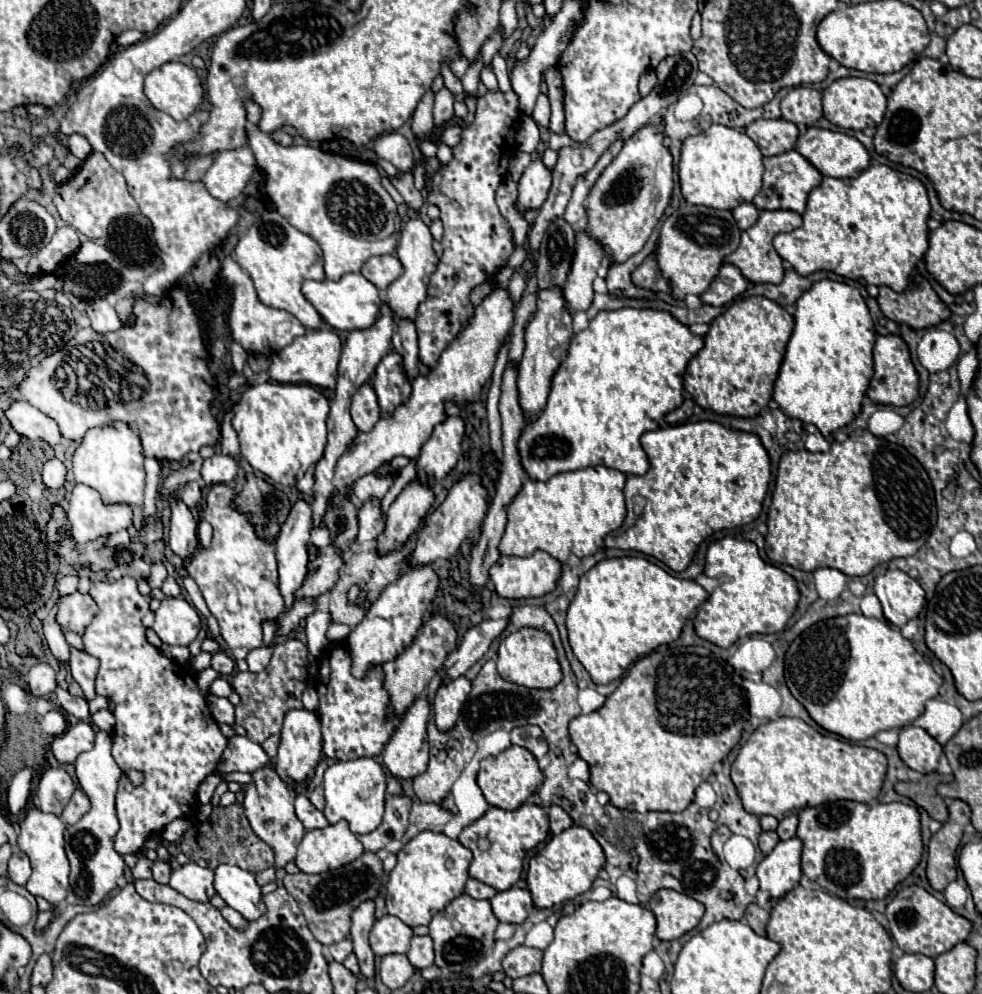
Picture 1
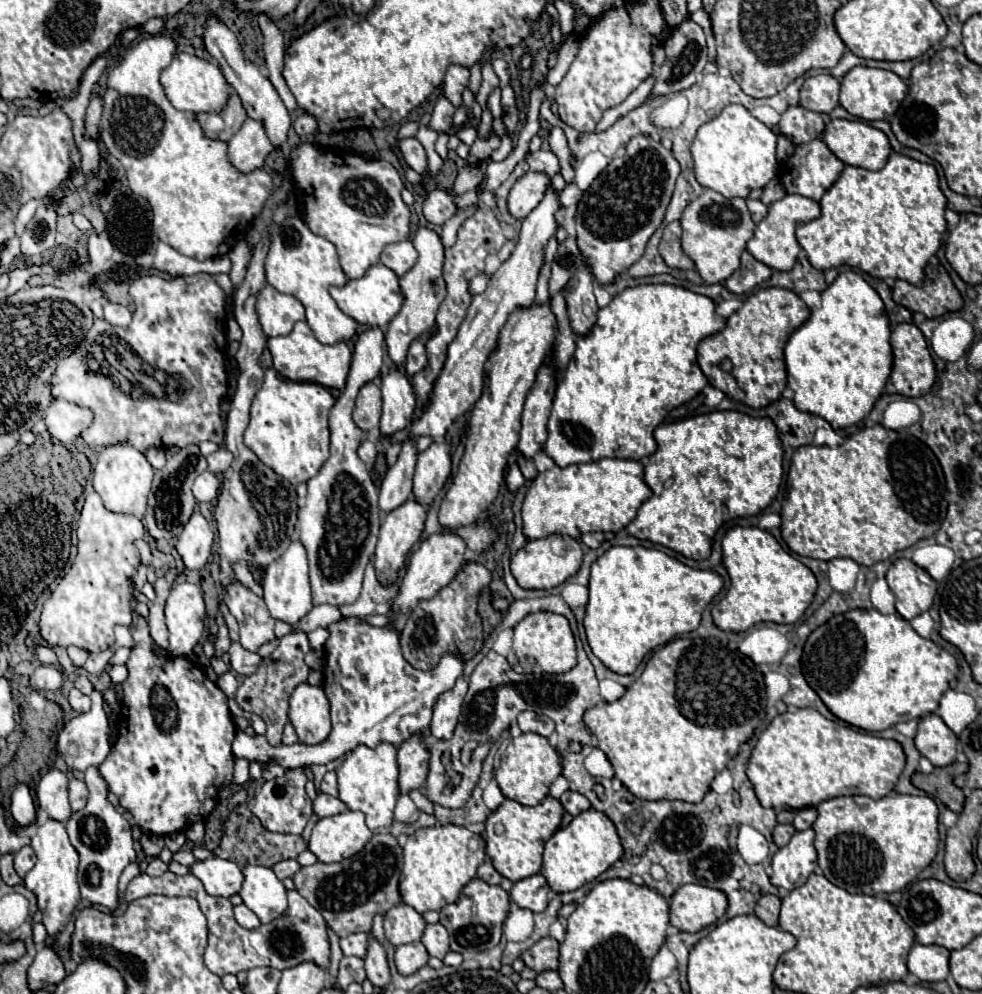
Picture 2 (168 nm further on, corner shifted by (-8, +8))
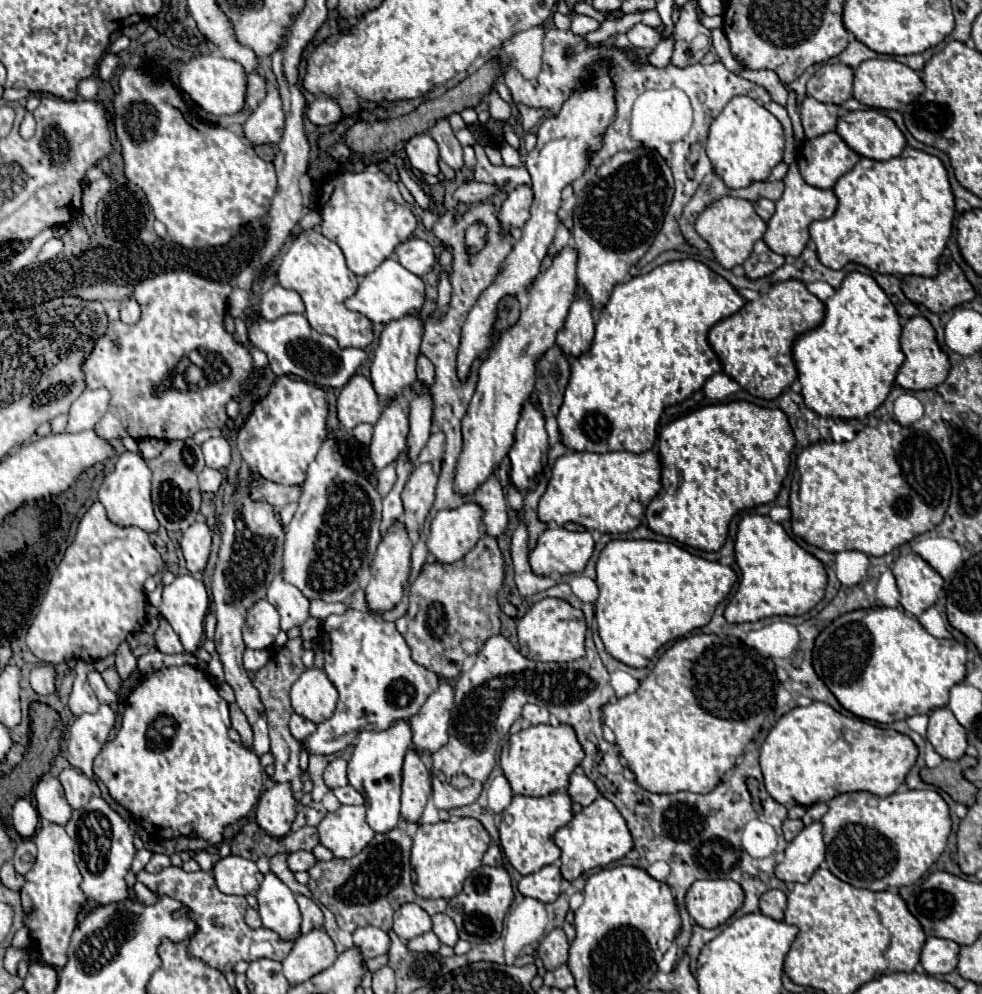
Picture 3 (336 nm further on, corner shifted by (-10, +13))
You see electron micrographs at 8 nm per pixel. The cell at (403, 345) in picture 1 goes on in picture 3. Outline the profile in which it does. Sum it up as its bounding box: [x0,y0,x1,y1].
[416,355,434,387]

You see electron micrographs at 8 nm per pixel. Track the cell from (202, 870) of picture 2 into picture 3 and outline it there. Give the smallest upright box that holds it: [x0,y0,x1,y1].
[212,855,260,895]

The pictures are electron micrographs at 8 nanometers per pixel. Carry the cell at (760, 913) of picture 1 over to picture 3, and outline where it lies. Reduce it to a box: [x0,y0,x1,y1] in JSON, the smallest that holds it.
[760,891,786,921]

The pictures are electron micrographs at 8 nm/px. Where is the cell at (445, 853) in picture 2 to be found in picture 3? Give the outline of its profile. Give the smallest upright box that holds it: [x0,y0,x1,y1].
[412,817,490,899]

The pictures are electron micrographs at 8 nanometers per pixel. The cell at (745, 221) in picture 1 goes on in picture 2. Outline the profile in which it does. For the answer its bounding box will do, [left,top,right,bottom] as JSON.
[746,198,768,224]

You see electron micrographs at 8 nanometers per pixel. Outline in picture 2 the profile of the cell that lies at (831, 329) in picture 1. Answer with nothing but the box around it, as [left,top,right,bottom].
[786,270,892,430]

